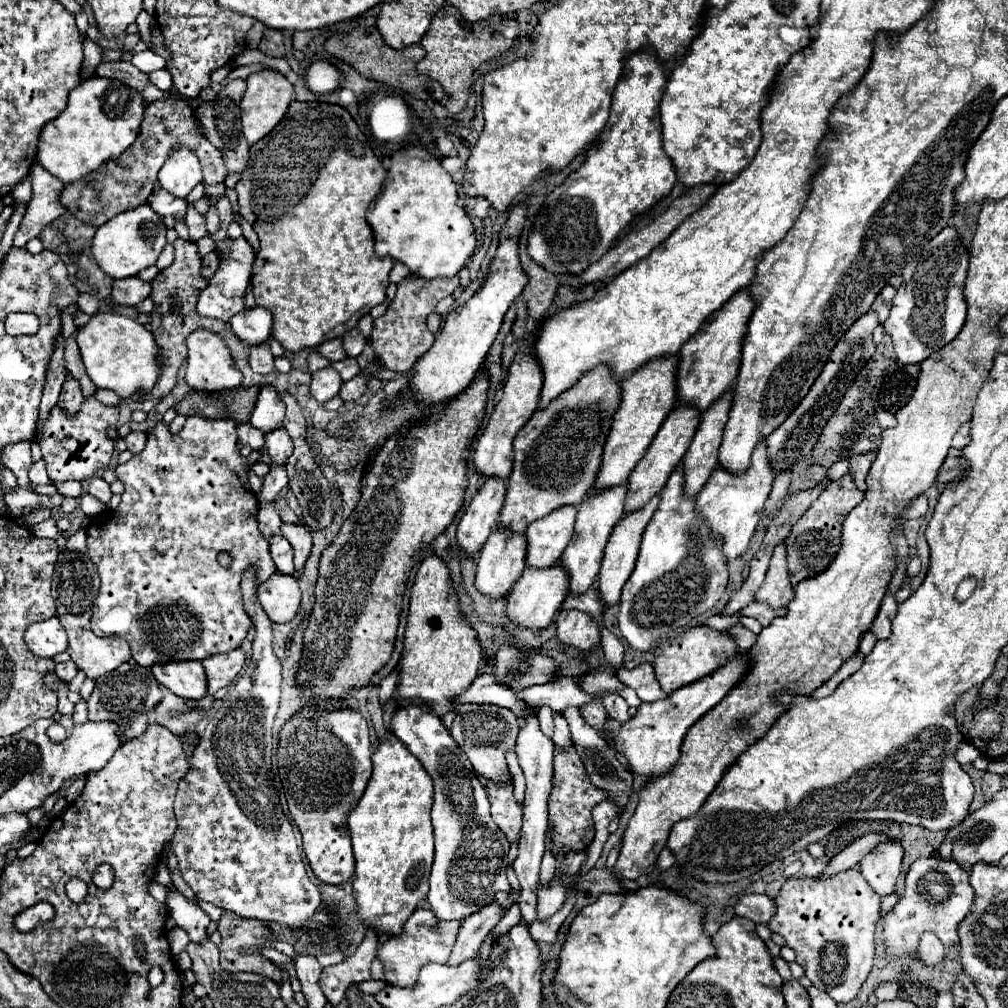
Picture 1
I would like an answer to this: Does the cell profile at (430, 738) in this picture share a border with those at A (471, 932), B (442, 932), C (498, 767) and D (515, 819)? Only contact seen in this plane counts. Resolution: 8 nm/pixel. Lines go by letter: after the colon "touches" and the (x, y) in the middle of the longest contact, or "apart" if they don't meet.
A: touches (477, 911)
B: touches (440, 919)
C: touches (465, 755)
D: touches (491, 814)

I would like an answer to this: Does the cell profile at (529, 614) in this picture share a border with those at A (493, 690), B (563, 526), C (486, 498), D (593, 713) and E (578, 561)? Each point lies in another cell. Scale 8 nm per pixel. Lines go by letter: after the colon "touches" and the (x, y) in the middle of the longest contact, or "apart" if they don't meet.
A: apart
B: touches (542, 568)
C: apart
D: apart
E: touches (566, 577)

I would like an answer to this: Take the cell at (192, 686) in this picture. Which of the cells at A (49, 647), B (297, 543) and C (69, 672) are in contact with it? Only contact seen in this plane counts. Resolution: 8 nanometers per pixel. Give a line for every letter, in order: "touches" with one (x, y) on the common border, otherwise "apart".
A: apart
B: apart
C: apart

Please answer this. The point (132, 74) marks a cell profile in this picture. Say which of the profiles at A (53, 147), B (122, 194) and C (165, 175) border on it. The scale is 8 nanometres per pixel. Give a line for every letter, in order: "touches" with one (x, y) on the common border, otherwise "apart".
A: touches (125, 83)
B: touches (159, 98)
C: apart

